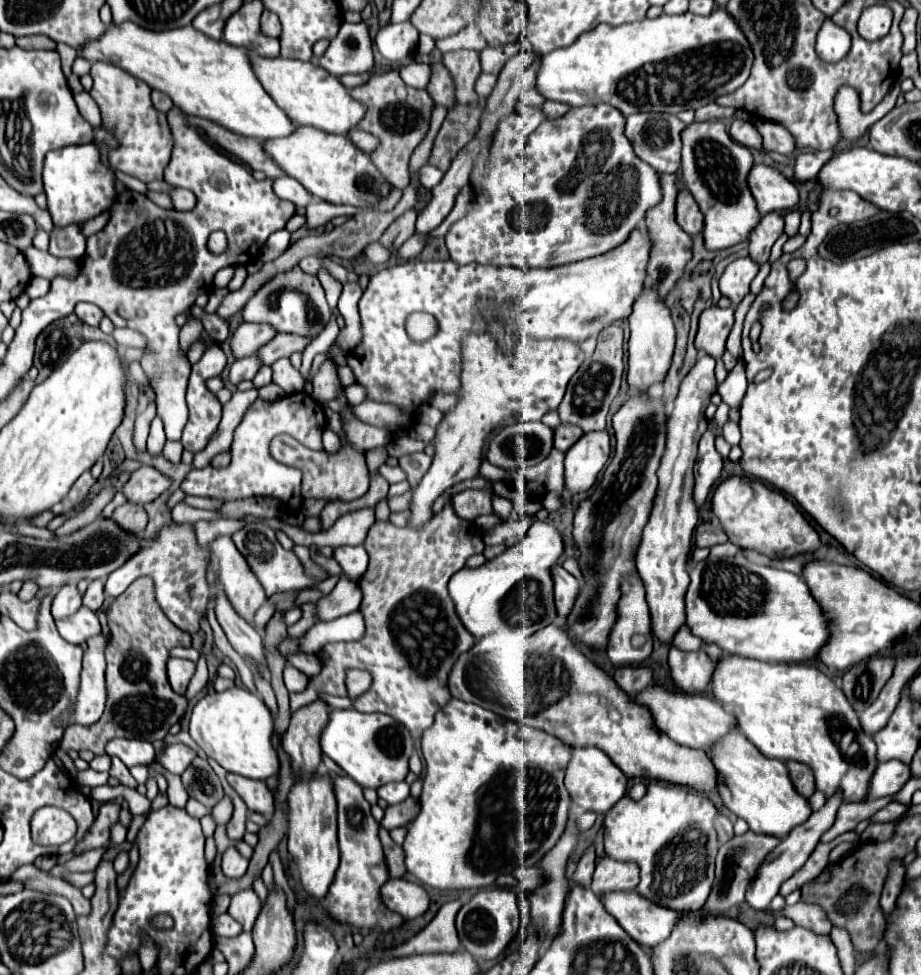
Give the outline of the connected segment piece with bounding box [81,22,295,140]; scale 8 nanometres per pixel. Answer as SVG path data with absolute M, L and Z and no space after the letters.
M111 22L101 38L83 44L81 56L89 62L105 60L115 64L143 80L151 90L167 94L185 114L213 120L241 136L271 140L289 136L295 130L285 112L257 80L249 62L251 52L231 46L225 40L211 40L209 36L195 32L191 24L177 30L151 32L131 22Z

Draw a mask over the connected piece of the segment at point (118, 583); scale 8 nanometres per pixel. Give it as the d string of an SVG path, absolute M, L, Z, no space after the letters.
M165 524L149 546L143 546L137 552L137 556L131 556L131 560L127 560L127 564L123 564L123 568L117 568L107 578L105 594L111 598L117 598L139 576L151 576L155 580L157 602L163 608L165 616L177 628L181 628L189 634L199 632L201 620L207 614L207 604L209 604L209 596L211 596L207 578L205 578L209 558L211 558L211 552L197 544L193 524Z

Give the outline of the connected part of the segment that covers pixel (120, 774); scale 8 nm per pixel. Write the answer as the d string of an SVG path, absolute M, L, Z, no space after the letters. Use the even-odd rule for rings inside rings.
M113 758L111 760L111 768L109 768L109 774L113 776L113 778L117 778L123 786L129 786L129 788L137 788L137 782L135 782L135 778L129 774L129 770L127 770L127 766L119 760L119 758Z

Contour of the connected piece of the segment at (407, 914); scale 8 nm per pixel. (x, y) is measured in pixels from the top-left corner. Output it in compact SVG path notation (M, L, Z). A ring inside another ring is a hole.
M405 878L387 880L387 884L381 888L381 896L383 904L389 910L401 914L407 920L423 916L429 908L429 894L425 892L425 888Z

